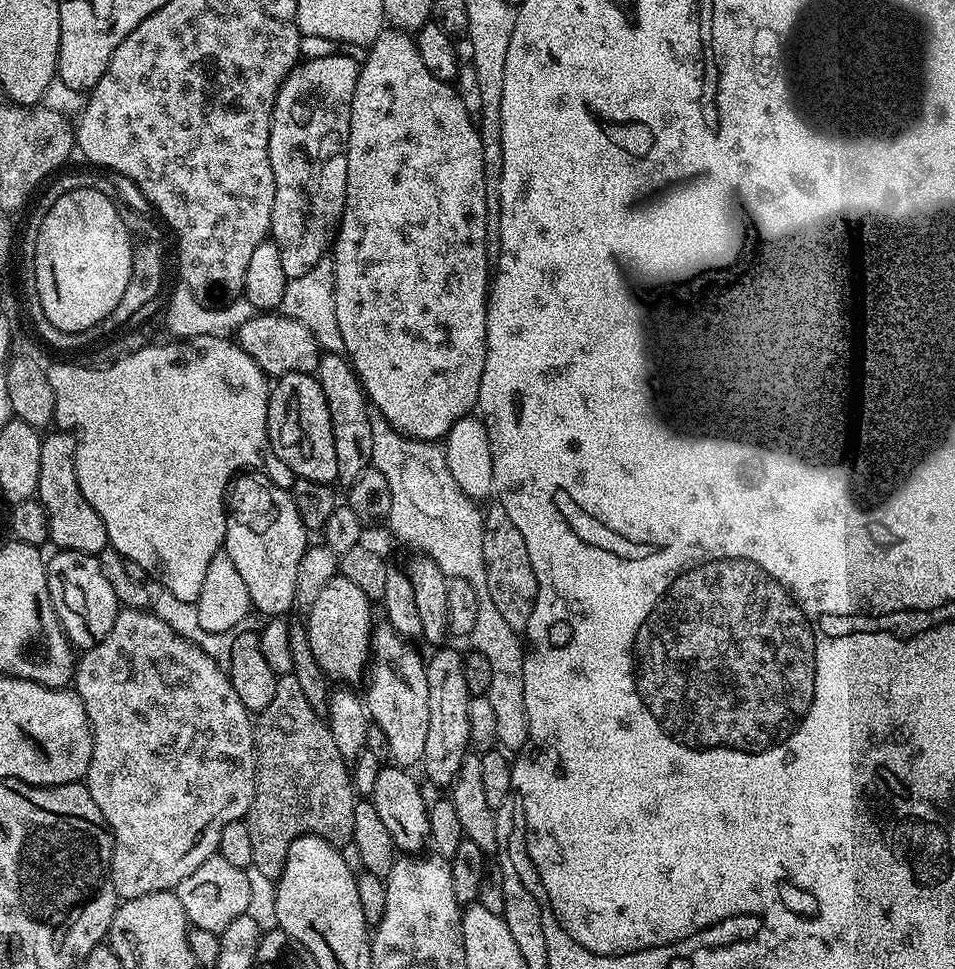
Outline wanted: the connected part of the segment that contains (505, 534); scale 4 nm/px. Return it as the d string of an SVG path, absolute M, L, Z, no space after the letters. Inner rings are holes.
M492 502L484 512L482 530L482 554L484 555L484 573L486 574L486 596L510 622L517 634L523 633L530 622L532 607L536 604L536 579L534 566L530 566L530 553L518 526L514 526L510 514L498 502Z

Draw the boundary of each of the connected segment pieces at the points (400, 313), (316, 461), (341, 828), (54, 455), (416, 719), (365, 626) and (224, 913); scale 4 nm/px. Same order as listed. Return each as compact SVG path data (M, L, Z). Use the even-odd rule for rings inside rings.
M385 30L372 41L367 49L368 57L360 64L360 73L356 79L356 89L352 95L352 125L348 131L348 157L346 158L346 194L344 195L344 211L340 214L340 222L334 233L334 247L330 252L330 259L334 266L334 306L338 314L338 330L342 330L344 352L352 361L356 369L356 377L364 385L364 394L368 397L371 407L383 416L397 432L412 437L413 440L439 441L447 437L453 423L469 415L477 407L478 390L482 382L482 370L486 366L486 330L488 329L488 297L490 295L490 256L488 260L488 215L490 209L486 202L486 182L484 181L484 166L482 164L482 142L480 132L474 123L474 117L466 110L462 98L457 94L455 87L447 80L434 78L430 70L426 70L422 63L422 54L418 54L416 41L409 33L399 30Z
M287 372L285 376L279 377L271 385L268 393L268 441L272 444L272 452L281 460L286 462L286 466L290 466L293 477L301 480L309 480L310 482L322 482L323 484L332 484L336 480L338 474L338 458L334 455L334 434L330 426L330 410L326 406L326 394L322 394L322 386L316 380L315 375L311 372Z
M291 674L277 679L274 698L270 698L270 706L266 706L266 710L262 710L255 717L254 743L256 746L256 789L254 790L254 802L250 806L246 817L246 823L250 830L250 843L254 850L252 867L257 868L262 874L266 874L268 879L275 882L280 879L290 846L299 836L317 836L322 838L327 844L335 844L337 846L347 845L351 841L352 831L354 830L354 806L358 802L358 796L352 787L349 765L346 763L344 756L338 754L338 745L334 743L334 734L328 728L325 717L316 713L310 706L310 702L306 702L306 694L302 694L302 690L298 686L298 678L294 678Z
M68 430L49 431L40 441L42 455L38 457L38 486L40 504L48 515L48 538L57 549L65 552L99 554L109 547L106 526L98 518L98 510L86 502L78 486L76 473L76 437Z
M399 635L389 637L388 649L376 660L376 668L380 672L374 673L368 684L366 711L371 723L380 727L386 736L391 763L412 770L424 759L426 730L430 730L430 686L426 686L426 660Z
M338 574L322 586L318 598L314 598L312 607L307 609L310 650L329 681L348 682L344 680L356 680L363 674L368 643L372 640L372 608L374 604L368 595L353 580Z
M220 855L206 858L194 874L182 878L182 882L174 890L178 902L182 902L182 910L188 916L192 928L210 930L219 934L234 922L234 918L245 915L250 906L250 882L247 881L245 869L226 862Z

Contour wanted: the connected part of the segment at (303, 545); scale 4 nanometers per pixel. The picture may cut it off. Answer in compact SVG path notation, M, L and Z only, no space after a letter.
M271 482L263 483L242 489L233 500L231 497L230 507L226 512L226 534L222 548L228 553L230 562L234 562L242 582L246 582L252 608L260 611L264 618L280 618L288 614L284 612L290 611L296 604L298 566L302 566L302 554L310 546L310 533L298 514L298 506L294 506L291 491L278 488Z

